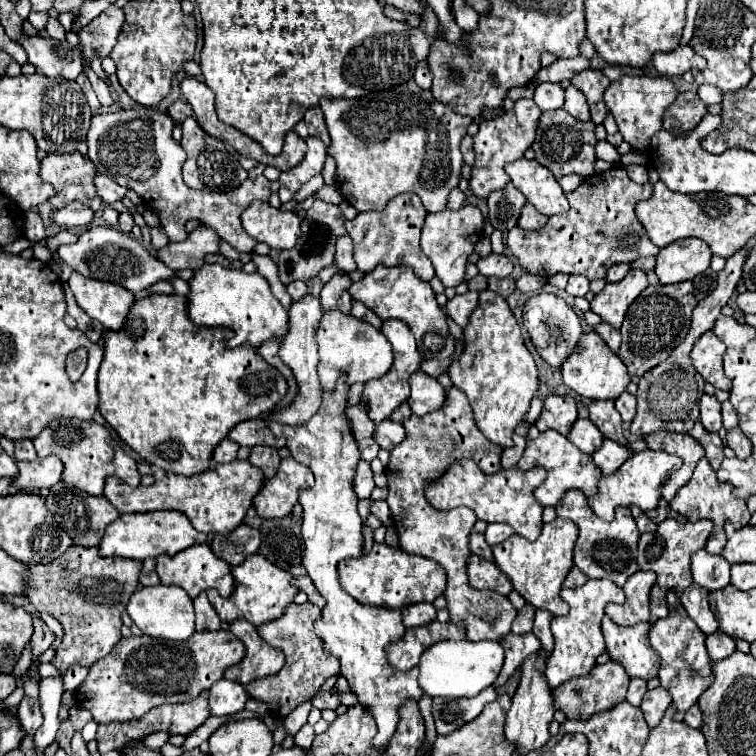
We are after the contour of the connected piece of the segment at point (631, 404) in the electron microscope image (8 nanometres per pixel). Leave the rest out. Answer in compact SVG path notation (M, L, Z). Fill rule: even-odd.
M623 392L615 400L615 406L617 406L617 410L619 410L619 414L621 414L621 418L623 418L625 424L629 424L635 418L635 404L637 404L635 402L635 396L629 394L629 392Z

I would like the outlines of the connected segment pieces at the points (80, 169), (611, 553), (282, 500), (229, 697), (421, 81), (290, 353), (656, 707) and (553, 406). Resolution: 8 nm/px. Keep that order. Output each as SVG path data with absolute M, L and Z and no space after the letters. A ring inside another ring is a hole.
M79 152L73 154L47 154L41 160L41 178L55 186L55 196L49 200L55 208L63 208L69 202L83 202L91 210L99 210L101 204L89 204L97 198L93 178L97 168Z
M569 490L561 502L555 506L557 516L569 518L579 526L579 538L575 542L575 554L573 564L585 572L589 578L609 578L617 586L623 586L629 576L633 576L637 566L637 542L639 542L639 530L631 516L631 510L625 506L617 506L615 518L611 522L601 520L587 504L587 496L581 494L581 490Z
M283 458L277 474L263 482L261 492L255 498L257 514L263 520L285 518L297 504L299 490L313 484L313 474L297 460Z
M219 680L211 686L209 708L213 716L233 716L235 712L245 708L247 692L241 684L231 680Z
M423 60L423 62L417 64L417 68L415 68L415 82L417 82L421 88L429 88L429 86L431 86L431 72L429 72L427 60Z
M305 294L301 300L293 302L289 308L289 334L287 338L281 342L279 348L279 358L289 366L289 370L293 372L295 380L297 380L297 396L293 398L293 402L285 408L273 410L269 414L263 414L267 420L275 420L281 424L289 424L289 426L297 426L297 424L305 424L309 422L309 418L319 410L321 406L321 386L319 386L319 378L317 378L317 364L319 364L319 354L317 354L317 342L315 342L315 332L317 326L321 322L321 300L319 296L309 296Z
M659 686L655 690L645 692L641 712L643 712L649 728L655 728L661 722L661 718L663 718L669 704L671 704L671 696L669 696L669 692L665 688Z
M547 396L535 426L539 428L539 432L553 428L565 436L571 430L575 420L577 420L577 406L575 406L573 398L569 398L569 396Z

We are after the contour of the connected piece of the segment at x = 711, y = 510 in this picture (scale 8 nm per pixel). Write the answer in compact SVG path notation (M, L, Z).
M701 458L691 480L679 488L679 492L675 494L675 498L669 502L669 506L683 514L687 520L701 520L701 518L707 518L711 520L715 526L723 526L725 522L731 522L735 528L745 528L749 524L749 510L747 510L747 504L733 498L731 494L731 486L729 482L719 482L717 480L717 474L715 470L709 466L709 460L707 458Z

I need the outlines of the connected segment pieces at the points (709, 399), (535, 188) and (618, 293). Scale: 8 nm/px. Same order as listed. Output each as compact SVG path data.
M703 394L701 396L701 424L709 432L719 432L721 430L721 404L717 402L715 396Z
M521 158L505 166L507 176L515 184L517 190L523 192L527 202L531 202L541 214L553 216L567 212L567 198L553 174L545 170L537 160Z
M631 270L619 282L607 282L607 286L591 300L591 310L601 316L603 322L613 328L621 328L629 304L647 288L643 270Z

